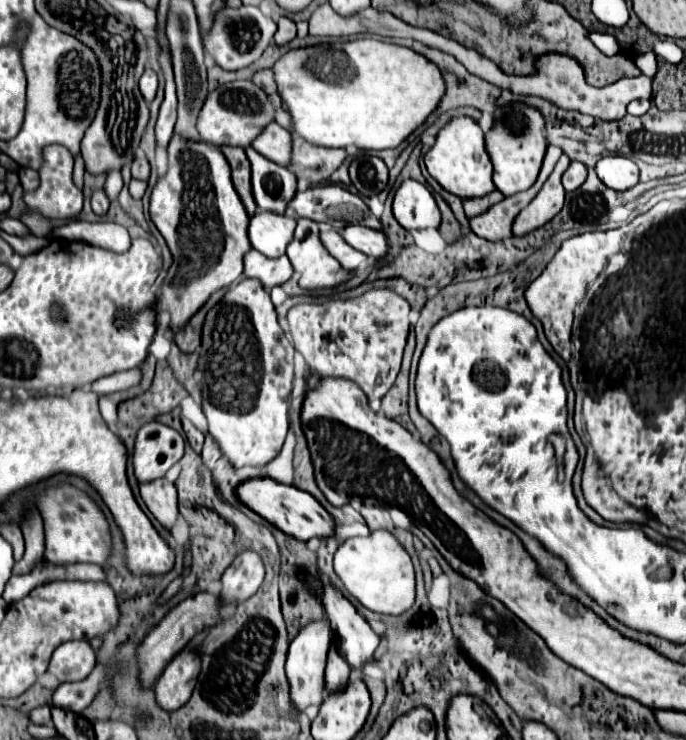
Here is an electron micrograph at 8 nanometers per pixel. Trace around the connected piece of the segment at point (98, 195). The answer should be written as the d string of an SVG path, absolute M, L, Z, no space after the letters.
M95 191L91 197L91 207L95 211L95 215L105 215L109 209L109 199L105 195L105 191Z

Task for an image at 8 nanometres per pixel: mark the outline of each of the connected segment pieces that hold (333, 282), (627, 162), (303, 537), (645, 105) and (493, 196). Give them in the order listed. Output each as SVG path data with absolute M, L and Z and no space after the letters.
M297 219L297 229L295 229L295 239L287 247L287 257L293 265L293 271L299 275L299 287L305 291L315 291L315 289L333 289L341 283L347 283L353 273L343 269L339 261L335 261L331 255L321 245L319 239L319 227L315 221L309 219Z
M603 157L603 159L597 163L597 167L595 167L599 179L601 179L609 189L627 191L627 189L631 189L631 187L635 187L635 185L639 183L639 167L637 167L629 157L617 157L617 159L613 161L613 167L615 167L615 169L621 167L623 175L617 177L611 169L607 169L607 157Z
M253 477L239 483L235 489L235 495L245 507L249 507L257 515L261 515L265 521L281 529L285 535L291 535L299 541L307 541L311 537L327 537L335 529L331 515L315 501L315 497L293 485L283 485L269 477Z
M639 99L639 101L631 101L627 111L629 111L629 115L645 115L649 111L649 107L651 107L651 99Z
M493 191L493 193L489 193L489 197L481 197L481 199L465 199L463 201L465 213L467 213L469 219L471 217L477 217L477 215L485 213L489 207L493 207L495 203L499 203L503 199L505 199L505 195L501 191Z

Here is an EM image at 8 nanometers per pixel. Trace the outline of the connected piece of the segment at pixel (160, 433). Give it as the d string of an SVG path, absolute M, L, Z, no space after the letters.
M157 421L139 429L133 453L135 477L139 483L161 479L181 457L183 437L175 429Z

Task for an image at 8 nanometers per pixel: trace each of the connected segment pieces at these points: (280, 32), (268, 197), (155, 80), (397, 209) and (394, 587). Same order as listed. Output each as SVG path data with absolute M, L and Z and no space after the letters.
M281 17L279 19L279 29L275 33L275 43L285 45L285 43L289 43L293 39L295 39L295 23L289 17Z
M247 147L245 151L251 163L251 183L257 207L263 211L285 213L287 203L295 195L297 177L287 167L281 167L257 153L253 147Z
M147 67L145 73L143 73L143 77L141 77L141 81L139 81L141 93L143 93L143 97L145 97L147 103L151 103L151 101L155 99L157 85L159 85L159 77L157 77L157 73L155 73L151 67Z
M407 179L399 187L393 199L393 213L399 225L407 231L415 229L439 229L441 213L439 207L425 185Z
M377 529L367 537L351 537L339 545L335 553L335 571L347 591L367 609L401 615L415 603L415 569L409 553L387 529Z

